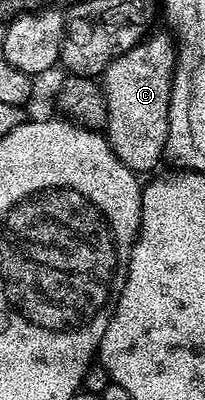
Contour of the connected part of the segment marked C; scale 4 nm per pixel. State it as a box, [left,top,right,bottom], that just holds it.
[102,33,176,175]

